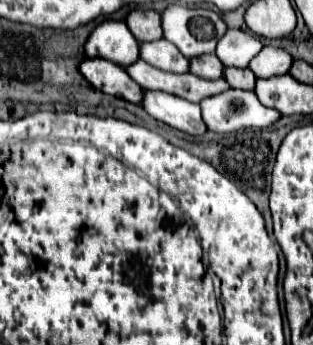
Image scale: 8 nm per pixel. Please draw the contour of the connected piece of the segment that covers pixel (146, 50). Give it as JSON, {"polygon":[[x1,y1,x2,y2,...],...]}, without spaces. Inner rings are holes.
{"polygon":[[166,39,150,41,140,45,140,57,154,65,156,69,164,69,168,73,188,73,190,61]]}

